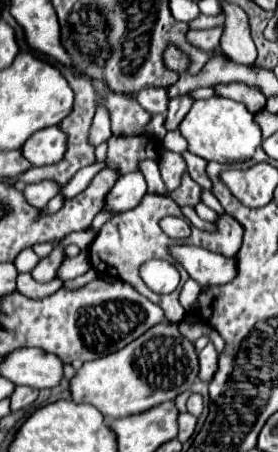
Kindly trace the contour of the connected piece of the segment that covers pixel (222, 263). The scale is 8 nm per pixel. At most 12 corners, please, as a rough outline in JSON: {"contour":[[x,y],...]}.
{"contour":[[191,245],[171,255],[201,287],[225,285],[237,275],[235,257]]}

